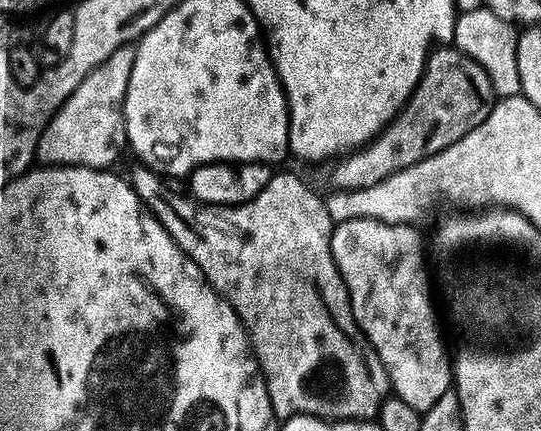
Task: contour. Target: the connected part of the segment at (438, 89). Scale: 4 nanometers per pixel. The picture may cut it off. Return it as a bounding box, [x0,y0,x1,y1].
[328,47,498,190]

